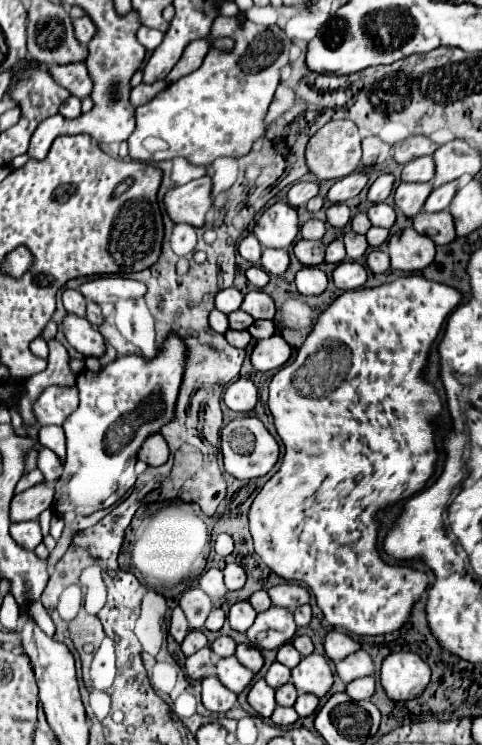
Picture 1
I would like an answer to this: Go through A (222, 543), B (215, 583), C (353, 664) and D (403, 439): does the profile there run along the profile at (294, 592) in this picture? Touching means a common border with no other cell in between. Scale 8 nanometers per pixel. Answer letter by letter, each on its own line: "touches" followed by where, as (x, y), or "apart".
A: apart
B: apart
C: apart
D: touches (298, 584)

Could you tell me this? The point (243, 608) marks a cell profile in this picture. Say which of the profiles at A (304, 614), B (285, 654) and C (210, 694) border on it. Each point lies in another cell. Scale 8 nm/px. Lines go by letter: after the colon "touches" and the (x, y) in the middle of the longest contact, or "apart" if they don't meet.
A: apart
B: apart
C: apart

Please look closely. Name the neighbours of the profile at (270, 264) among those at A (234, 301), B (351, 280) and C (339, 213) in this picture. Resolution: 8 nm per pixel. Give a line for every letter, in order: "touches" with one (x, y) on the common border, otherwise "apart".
A: apart
B: apart
C: apart

